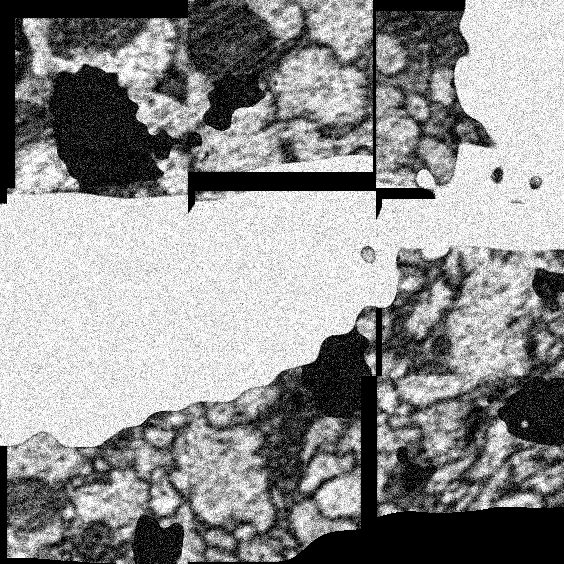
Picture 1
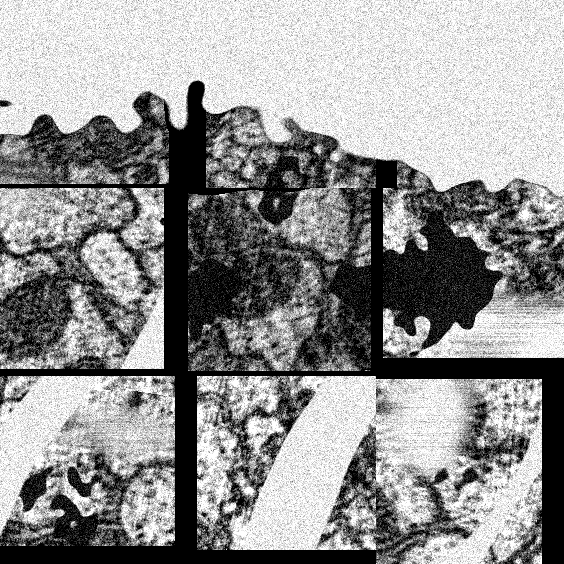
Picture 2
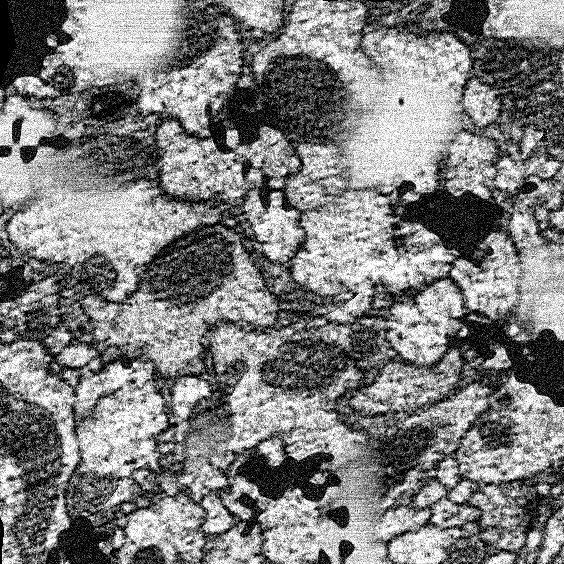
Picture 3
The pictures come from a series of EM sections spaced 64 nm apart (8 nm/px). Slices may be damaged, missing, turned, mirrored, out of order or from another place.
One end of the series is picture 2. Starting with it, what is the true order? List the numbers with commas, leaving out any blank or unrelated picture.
2, 3, 1

